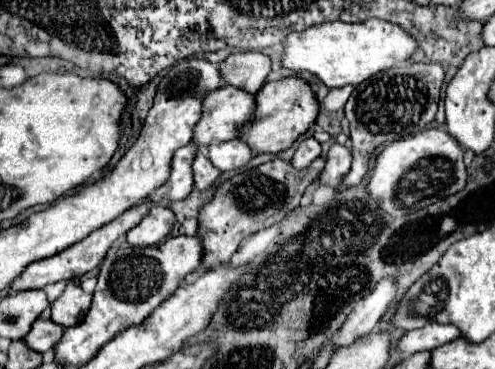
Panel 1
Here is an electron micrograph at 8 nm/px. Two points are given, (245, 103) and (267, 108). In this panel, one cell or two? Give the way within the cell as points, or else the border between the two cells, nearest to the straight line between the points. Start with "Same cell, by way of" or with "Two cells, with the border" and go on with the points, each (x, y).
Two cells, with the border (240, 139), (241, 131), (248, 124), (251, 124), (254, 121), (255, 111), (257, 108), (256, 95)

